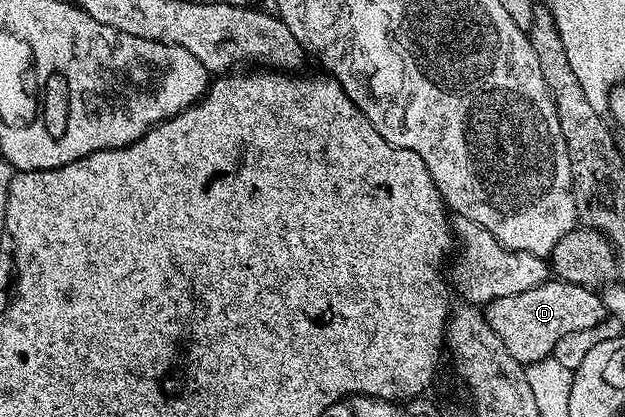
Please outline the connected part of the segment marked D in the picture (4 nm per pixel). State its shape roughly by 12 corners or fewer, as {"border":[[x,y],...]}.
{"border":[[556,278],[483,311],[507,354],[550,359],[607,318],[594,289]]}

